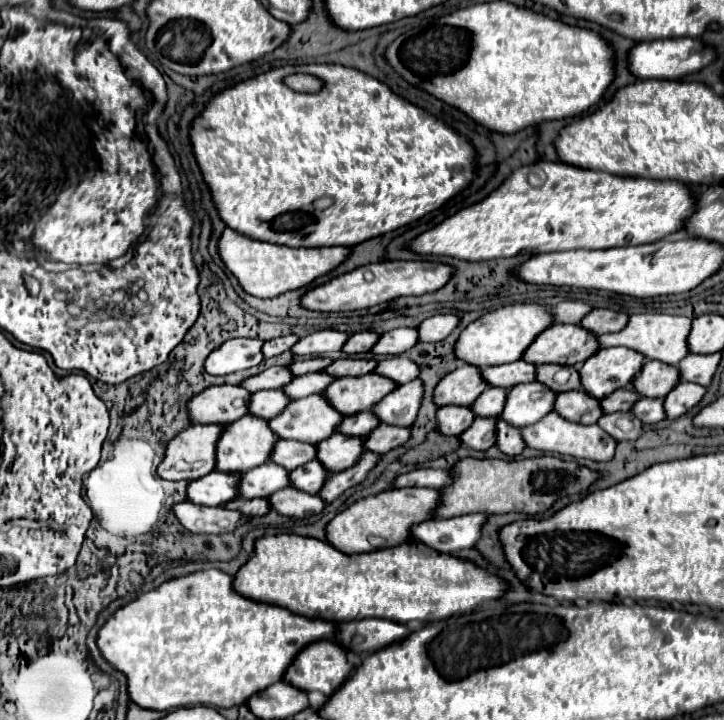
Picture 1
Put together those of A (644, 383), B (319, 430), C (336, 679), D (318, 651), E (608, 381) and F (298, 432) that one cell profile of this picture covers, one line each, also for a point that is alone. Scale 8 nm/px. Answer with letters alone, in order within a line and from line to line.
A
B F
C D
E

